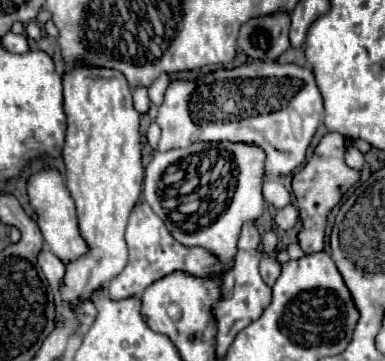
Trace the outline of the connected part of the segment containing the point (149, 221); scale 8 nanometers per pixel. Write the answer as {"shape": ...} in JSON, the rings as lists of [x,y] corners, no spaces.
{"shape":[[[145,201],[137,203],[135,209],[133,209],[133,213],[129,217],[127,231],[125,231],[125,241],[127,241],[127,247],[129,247],[129,263],[123,269],[123,273],[117,275],[109,283],[107,289],[109,289],[111,299],[123,299],[123,297],[131,297],[131,295],[141,295],[153,281],[157,281],[159,277],[165,277],[167,273],[173,273],[177,269],[183,269],[183,271],[199,275],[199,277],[223,271],[219,261],[211,253],[207,253],[205,249],[179,245],[167,233],[167,227],[163,225],[163,221],[153,213],[153,209]]]}

